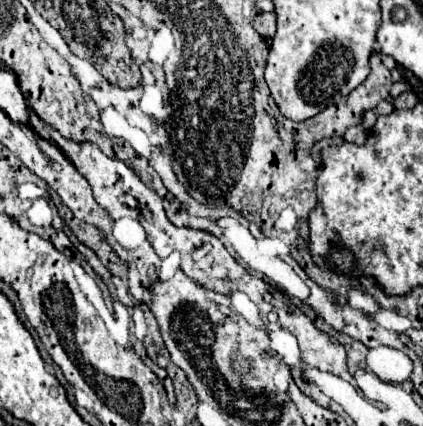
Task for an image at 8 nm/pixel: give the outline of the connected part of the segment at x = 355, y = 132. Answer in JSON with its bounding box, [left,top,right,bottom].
[344,125,368,143]

